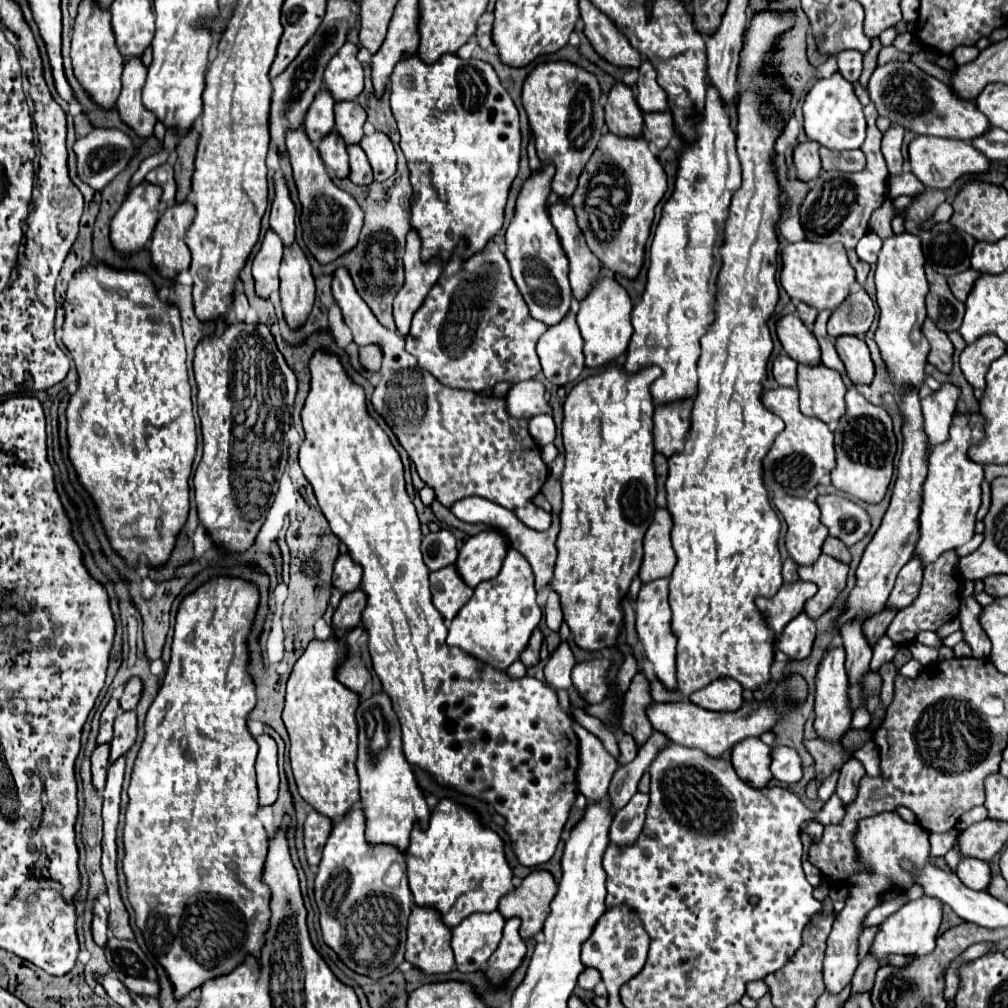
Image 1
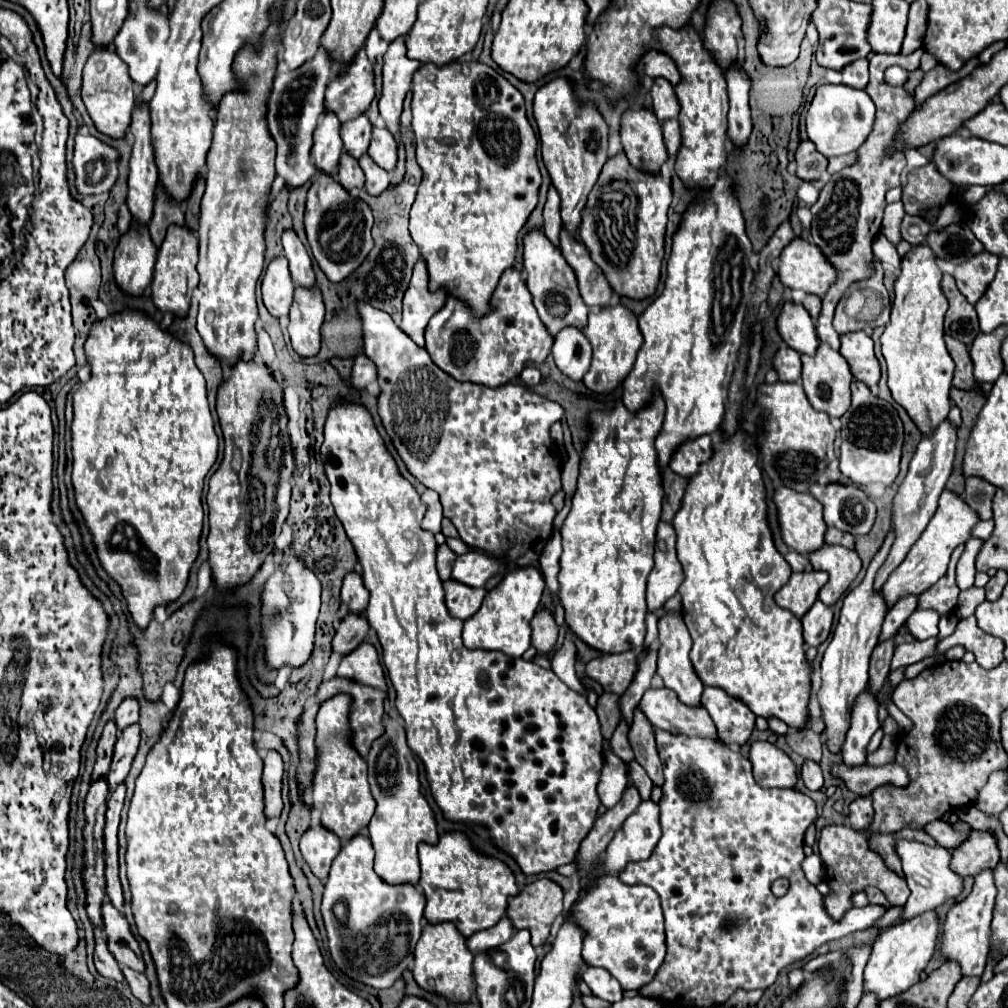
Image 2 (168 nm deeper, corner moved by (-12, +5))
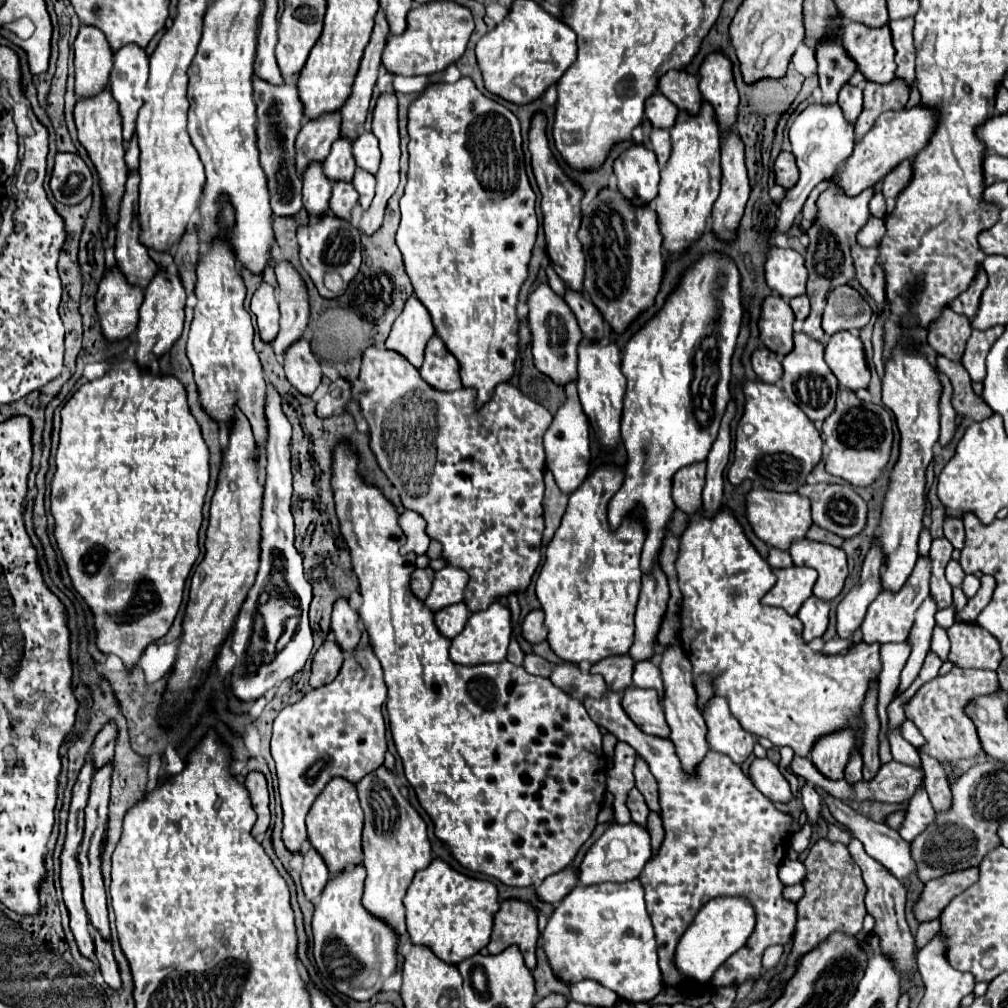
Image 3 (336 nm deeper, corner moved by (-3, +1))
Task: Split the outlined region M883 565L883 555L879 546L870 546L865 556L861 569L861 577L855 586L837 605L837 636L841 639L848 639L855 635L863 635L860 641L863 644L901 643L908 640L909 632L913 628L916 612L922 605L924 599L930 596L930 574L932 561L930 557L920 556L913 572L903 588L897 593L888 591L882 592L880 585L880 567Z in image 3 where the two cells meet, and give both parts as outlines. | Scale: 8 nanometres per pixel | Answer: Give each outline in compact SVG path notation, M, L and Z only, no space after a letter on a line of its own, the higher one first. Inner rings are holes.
M870 546L861 569L861 577L855 586L837 605L837 636L841 639L855 637L859 633L867 608L879 592L880 567L883 565L883 555L879 546Z
M920 556L917 564L913 568L913 572L903 588L897 593L888 591L879 592L877 598L872 602L872 605L867 608L867 613L861 624L858 635L863 644L883 644L901 643L908 640L909 632L913 628L916 612L922 605L924 599L930 596L930 574L931 574L932 561L930 557L924 558Z

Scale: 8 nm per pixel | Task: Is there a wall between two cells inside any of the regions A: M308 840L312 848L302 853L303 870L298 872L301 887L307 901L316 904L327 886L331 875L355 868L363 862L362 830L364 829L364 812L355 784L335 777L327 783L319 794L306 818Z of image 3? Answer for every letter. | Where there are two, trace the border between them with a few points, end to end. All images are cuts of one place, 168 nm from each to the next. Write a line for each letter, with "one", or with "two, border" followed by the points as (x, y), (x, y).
A: two, border (312, 847), (322, 858), (331, 874)

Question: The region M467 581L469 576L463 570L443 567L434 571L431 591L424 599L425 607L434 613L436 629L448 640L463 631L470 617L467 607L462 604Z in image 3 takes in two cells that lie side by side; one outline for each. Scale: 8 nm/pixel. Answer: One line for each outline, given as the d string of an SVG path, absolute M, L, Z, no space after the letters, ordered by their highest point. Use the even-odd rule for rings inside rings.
M446 566L434 571L431 591L424 599L425 607L435 614L449 605L462 602L467 581L469 576L461 569Z
M459 602L437 611L434 614L434 622L441 635L447 637L448 640L453 640L463 631L469 617L470 614L467 607L462 602Z

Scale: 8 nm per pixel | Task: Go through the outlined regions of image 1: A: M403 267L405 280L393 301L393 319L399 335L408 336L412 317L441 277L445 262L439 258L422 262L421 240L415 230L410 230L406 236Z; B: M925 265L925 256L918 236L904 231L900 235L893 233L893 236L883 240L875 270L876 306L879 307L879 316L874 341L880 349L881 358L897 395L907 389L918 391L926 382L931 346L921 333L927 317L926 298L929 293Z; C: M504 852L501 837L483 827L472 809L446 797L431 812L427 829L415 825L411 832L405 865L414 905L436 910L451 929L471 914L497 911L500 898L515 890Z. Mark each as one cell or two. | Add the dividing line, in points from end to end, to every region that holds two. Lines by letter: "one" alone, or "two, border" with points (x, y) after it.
A: one
B: one
C: one

